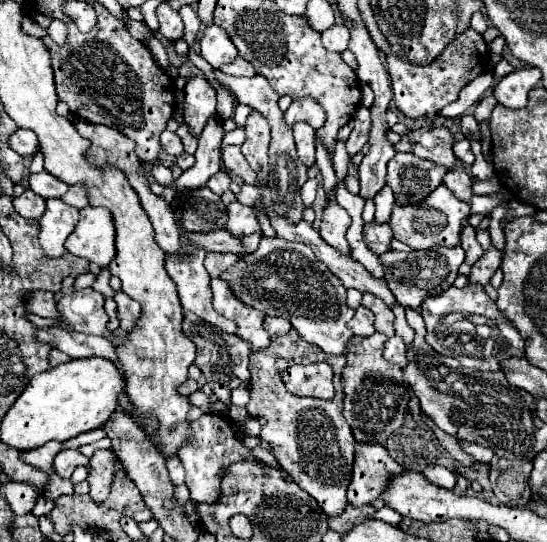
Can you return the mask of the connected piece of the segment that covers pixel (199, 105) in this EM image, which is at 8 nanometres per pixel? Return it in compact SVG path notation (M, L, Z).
M191 76L185 86L185 122L189 124L193 134L201 134L209 116L215 114L217 92L213 84L203 76Z

